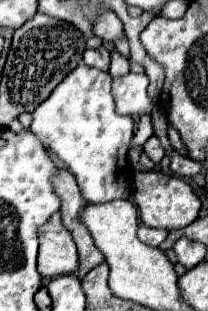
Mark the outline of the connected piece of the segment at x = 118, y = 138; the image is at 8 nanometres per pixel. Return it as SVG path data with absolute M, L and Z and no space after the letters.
M81 63L81 67L77 67L77 71L73 71L73 75L69 75L69 79L65 79L65 83L61 83L61 87L57 87L57 91L53 91L53 95L49 95L49 99L45 99L45 103L41 103L41 107L37 107L33 111L31 131L41 139L41 143L53 155L57 155L57 159L61 159L65 163L65 167L69 171L73 171L73 175L79 183L81 195L87 203L129 199L129 195L131 195L129 179L131 179L133 171L129 169L129 165L123 157L127 157L129 143L135 133L135 123L133 123L133 117L119 115L115 111L109 73L85 67Z

